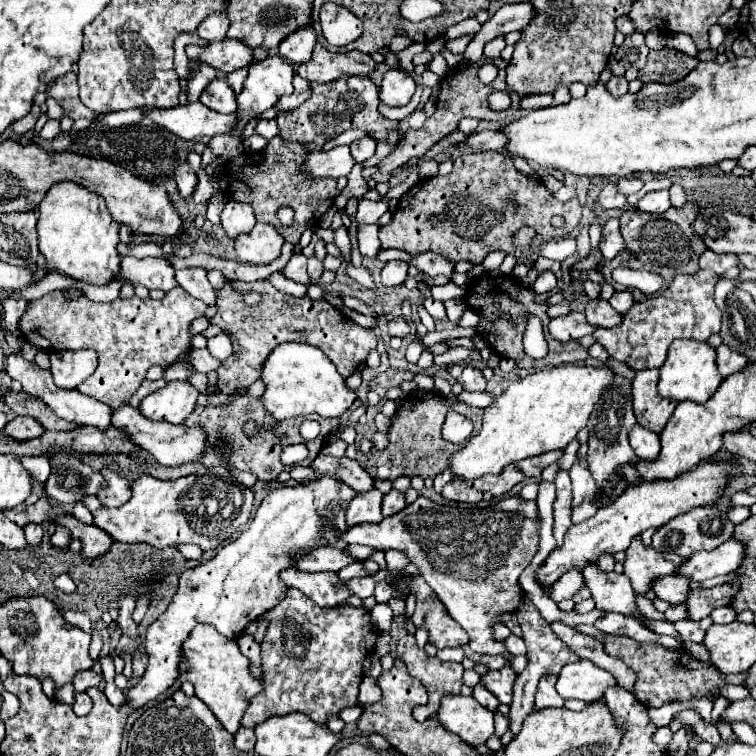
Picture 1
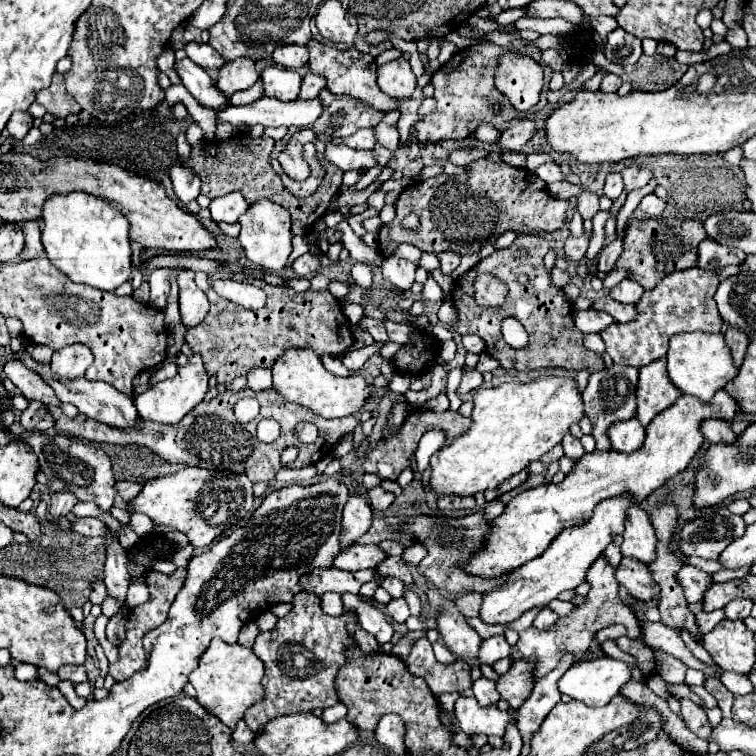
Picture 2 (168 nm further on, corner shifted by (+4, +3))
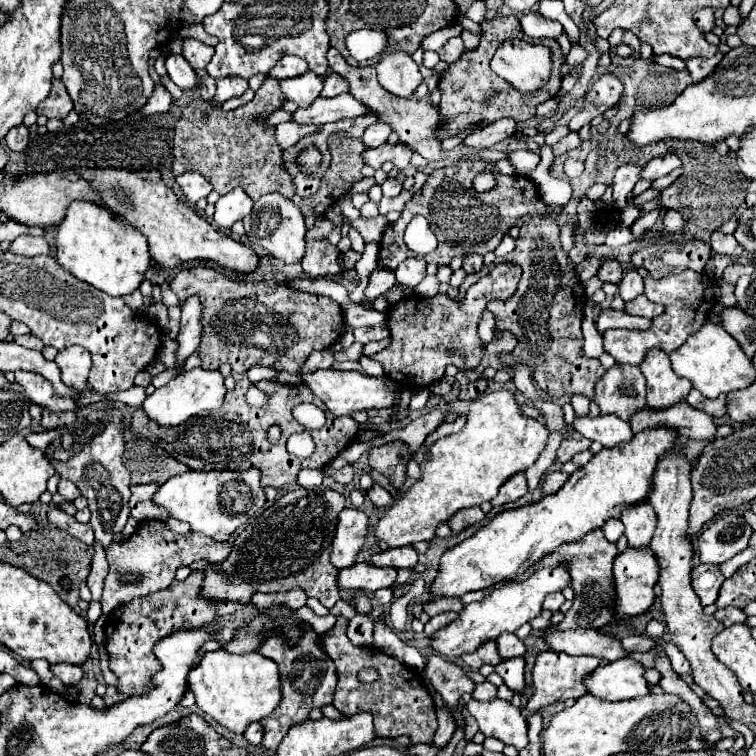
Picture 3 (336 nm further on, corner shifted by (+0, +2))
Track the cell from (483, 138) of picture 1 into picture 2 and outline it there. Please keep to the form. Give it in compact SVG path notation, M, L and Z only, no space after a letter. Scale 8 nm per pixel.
M520 120L516 122L514 126L508 126L504 132L502 132L502 138L498 142L500 148L506 148L506 150L514 150L518 152L534 134L538 132L538 126L534 120Z

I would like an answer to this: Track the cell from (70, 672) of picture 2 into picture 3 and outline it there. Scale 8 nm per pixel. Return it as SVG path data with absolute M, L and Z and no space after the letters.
M56 663L50 667L50 671L54 673L54 677L58 677L64 685L76 685L82 677L84 671L78 665L70 665L70 663Z

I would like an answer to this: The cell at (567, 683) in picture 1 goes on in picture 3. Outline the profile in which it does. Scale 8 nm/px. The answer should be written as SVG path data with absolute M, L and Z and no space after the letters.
M618 659L594 669L584 677L584 685L590 695L604 701L626 701L650 693L644 667L632 659Z

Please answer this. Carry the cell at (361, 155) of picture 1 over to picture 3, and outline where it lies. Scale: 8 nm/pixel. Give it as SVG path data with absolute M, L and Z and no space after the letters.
M374 123L374 125L370 125L370 127L364 131L362 141L364 141L364 145L368 145L368 147L380 147L382 143L386 143L386 139L388 139L390 133L392 133L390 125Z

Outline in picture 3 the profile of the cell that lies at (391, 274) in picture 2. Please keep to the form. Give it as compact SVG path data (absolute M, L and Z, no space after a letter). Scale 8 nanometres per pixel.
M406 259L396 269L398 283L402 283L410 289L414 289L424 277L426 277L426 261L422 261L422 259Z

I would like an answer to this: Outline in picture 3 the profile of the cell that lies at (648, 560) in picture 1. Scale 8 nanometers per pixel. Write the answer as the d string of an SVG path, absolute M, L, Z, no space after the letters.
M644 501L644 503L640 503L632 509L626 509L622 513L620 521L626 527L624 535L628 537L628 547L632 547L632 549L648 547L648 541L652 539L652 535L656 531L656 525L658 525L652 505L648 505Z

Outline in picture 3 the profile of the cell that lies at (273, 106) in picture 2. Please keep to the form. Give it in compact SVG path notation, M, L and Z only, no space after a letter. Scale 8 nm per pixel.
M342 93L332 99L316 97L316 101L310 107L296 109L292 115L292 121L300 125L324 125L330 121L352 119L366 113L370 113L368 107L360 105L360 101L356 101L350 93Z

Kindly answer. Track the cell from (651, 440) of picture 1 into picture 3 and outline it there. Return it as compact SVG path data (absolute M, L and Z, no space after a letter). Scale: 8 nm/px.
M608 415L608 417L580 417L574 421L576 431L582 433L586 439L590 441L598 441L602 443L602 447L616 447L622 443L632 441L634 433L628 421L616 417L616 415Z

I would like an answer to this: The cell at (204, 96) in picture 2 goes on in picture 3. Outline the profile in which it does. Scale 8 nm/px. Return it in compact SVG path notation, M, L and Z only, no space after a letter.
M174 53L168 55L166 69L168 69L168 77L182 89L196 89L200 85L200 77L182 55L174 55Z

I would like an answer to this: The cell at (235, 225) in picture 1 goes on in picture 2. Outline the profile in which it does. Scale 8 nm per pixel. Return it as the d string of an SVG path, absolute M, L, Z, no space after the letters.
M230 192L226 196L214 198L210 204L214 222L238 222L238 216L244 214L246 208L248 204L240 192Z

